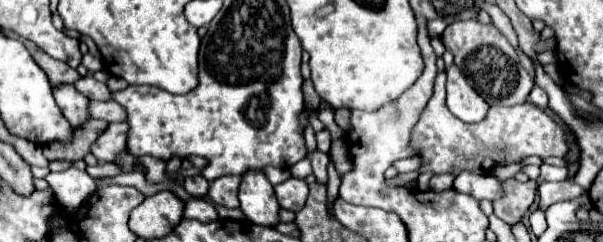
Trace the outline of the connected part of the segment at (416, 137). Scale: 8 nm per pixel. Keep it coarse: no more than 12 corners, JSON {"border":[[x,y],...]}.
{"border":[[445,73],[411,129],[419,173],[567,155],[567,131],[533,103],[463,123]]}

